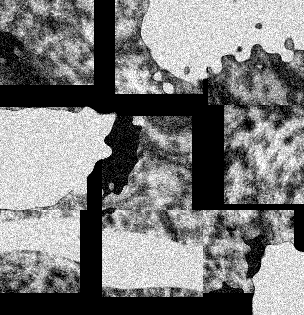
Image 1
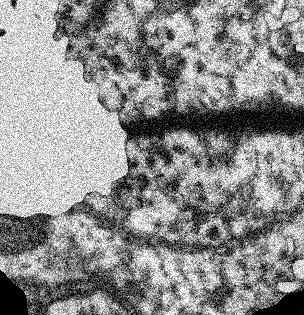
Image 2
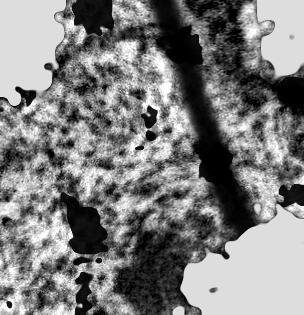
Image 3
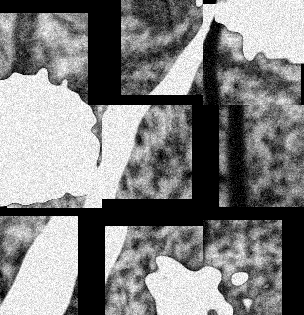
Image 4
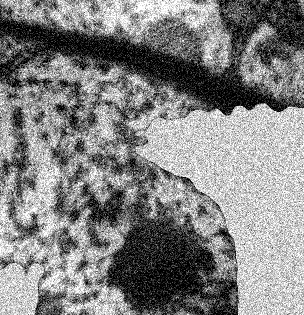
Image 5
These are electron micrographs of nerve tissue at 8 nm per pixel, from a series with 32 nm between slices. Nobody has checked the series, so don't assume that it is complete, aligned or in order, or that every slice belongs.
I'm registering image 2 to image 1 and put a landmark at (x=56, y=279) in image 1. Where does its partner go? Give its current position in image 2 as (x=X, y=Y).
(x=151, y=101)

